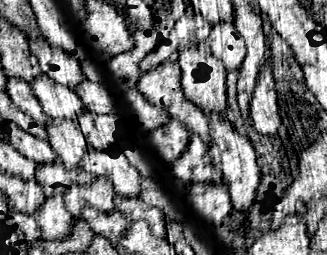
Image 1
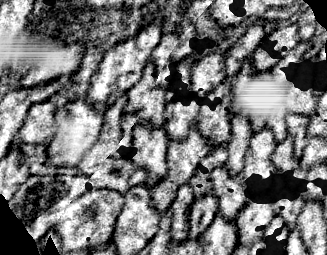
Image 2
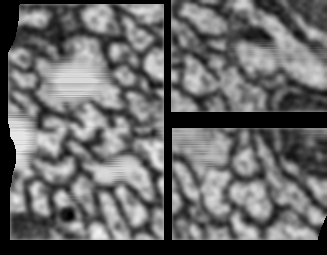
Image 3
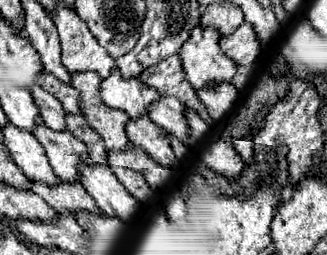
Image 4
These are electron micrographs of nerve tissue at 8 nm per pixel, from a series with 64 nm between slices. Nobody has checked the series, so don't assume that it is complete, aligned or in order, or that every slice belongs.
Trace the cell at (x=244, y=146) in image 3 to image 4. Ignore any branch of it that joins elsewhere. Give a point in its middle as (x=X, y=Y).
(x=111, y=6)

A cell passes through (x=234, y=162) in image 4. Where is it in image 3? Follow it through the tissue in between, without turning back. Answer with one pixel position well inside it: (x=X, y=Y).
(x=98, y=17)

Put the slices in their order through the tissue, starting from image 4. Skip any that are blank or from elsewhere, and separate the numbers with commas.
4, 2, 1, 3

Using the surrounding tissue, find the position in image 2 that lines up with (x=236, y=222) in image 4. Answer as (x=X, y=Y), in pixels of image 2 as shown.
(x=223, y=6)

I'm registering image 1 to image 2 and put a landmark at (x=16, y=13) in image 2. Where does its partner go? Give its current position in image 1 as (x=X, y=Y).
(x=324, y=86)

